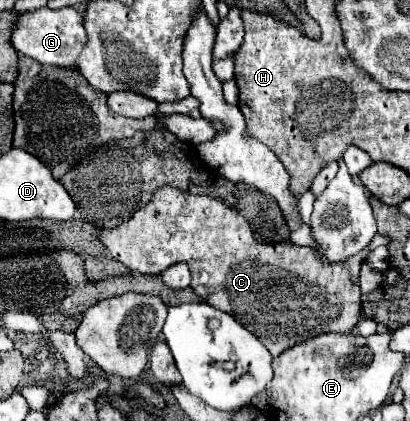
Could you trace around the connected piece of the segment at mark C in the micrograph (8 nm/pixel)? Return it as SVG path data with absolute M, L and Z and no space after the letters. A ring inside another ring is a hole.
M163 185L155 191L147 205L135 211L129 221L115 229L103 229L99 233L99 241L113 259L143 275L159 275L167 267L185 261L191 267L193 291L209 305L233 315L245 329L255 333L273 357L279 357L287 347L321 333L353 333L355 325L363 319L359 271L361 259L367 251L355 255L355 259L347 259L347 263L323 267L323 263L315 259L315 251L311 251L311 247L299 247L293 243L257 243L251 237L247 221L233 207L215 197L191 195Z

